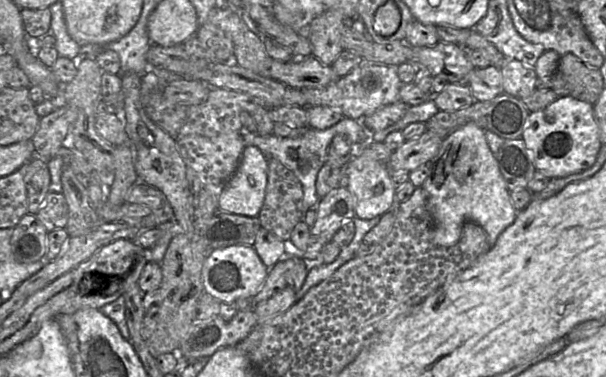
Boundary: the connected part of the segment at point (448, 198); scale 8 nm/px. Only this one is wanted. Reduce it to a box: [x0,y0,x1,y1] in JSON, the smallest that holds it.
[422,123,516,246]

